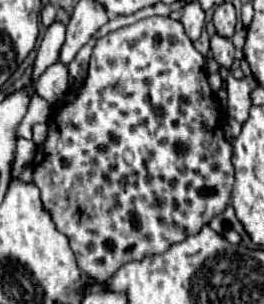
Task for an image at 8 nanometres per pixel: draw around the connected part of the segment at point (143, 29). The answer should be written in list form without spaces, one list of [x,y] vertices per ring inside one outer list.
[[[147,17],[97,39],[83,89],[77,91],[77,97],[73,103],[69,105],[57,103],[49,115],[47,125],[49,125],[49,135],[43,147],[37,149],[35,159],[31,163],[33,183],[41,189],[41,201],[49,209],[57,229],[69,237],[69,245],[87,279],[109,281],[123,263],[167,251],[173,243],[179,243],[185,237],[199,233],[199,229],[207,225],[215,215],[219,215],[229,203],[231,189],[233,189],[233,165],[231,165],[233,147],[223,137],[221,115],[215,109],[215,95],[207,83],[205,59],[193,47],[191,39],[185,35],[183,25],[179,21],[173,21],[169,17]]]

